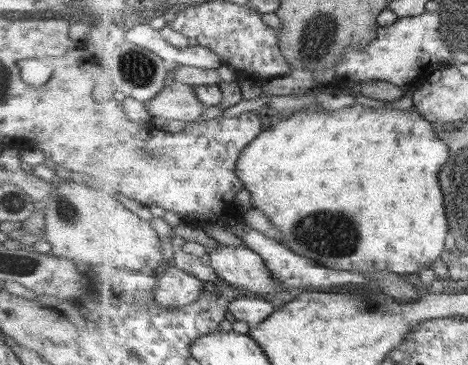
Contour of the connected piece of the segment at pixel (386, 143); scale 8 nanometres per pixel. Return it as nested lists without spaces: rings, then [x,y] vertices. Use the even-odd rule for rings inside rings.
[[[355,102],[350,108],[343,108],[340,112],[332,111],[328,112],[328,109],[320,106],[313,106],[309,108],[305,108],[300,112],[296,112],[293,115],[286,115],[285,117],[277,118],[274,122],[268,127],[266,130],[262,131],[260,135],[258,135],[257,139],[254,139],[252,143],[249,144],[248,147],[242,151],[241,158],[237,162],[237,173],[238,176],[244,181],[245,188],[249,191],[251,198],[254,200],[253,206],[258,210],[261,210],[263,214],[265,214],[271,221],[278,227],[280,233],[282,233],[282,244],[286,244],[292,252],[296,252],[296,254],[302,254],[302,256],[322,265],[327,268],[332,268],[333,270],[346,270],[353,271],[353,266],[357,265],[357,272],[362,273],[376,273],[376,271],[388,271],[402,274],[421,274],[425,269],[431,269],[432,264],[442,256],[442,252],[444,252],[444,242],[446,238],[448,238],[448,218],[446,218],[446,210],[444,210],[444,192],[442,192],[442,188],[440,188],[440,180],[438,180],[438,172],[440,172],[440,168],[446,164],[446,160],[450,158],[450,148],[448,148],[448,144],[446,142],[442,142],[440,140],[440,135],[434,132],[434,128],[432,128],[432,124],[429,120],[425,119],[425,116],[422,116],[417,110],[413,110],[411,107],[408,110],[398,110],[398,109],[386,109],[378,108],[374,109],[373,107],[366,108],[365,105],[359,104]]]

